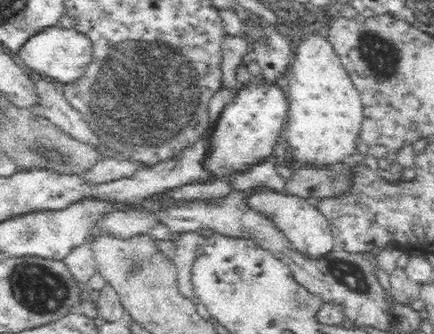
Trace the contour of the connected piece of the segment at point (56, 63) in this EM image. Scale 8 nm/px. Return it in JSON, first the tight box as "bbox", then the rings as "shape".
{"bbox":[17,26,93,86],"shape":[[[48,26],[31,36],[17,51],[20,63],[30,73],[38,73],[43,78],[52,78],[56,84],[62,86],[68,82],[74,82],[76,78],[83,76],[87,72],[87,66],[93,59],[93,42],[75,28]]]}

